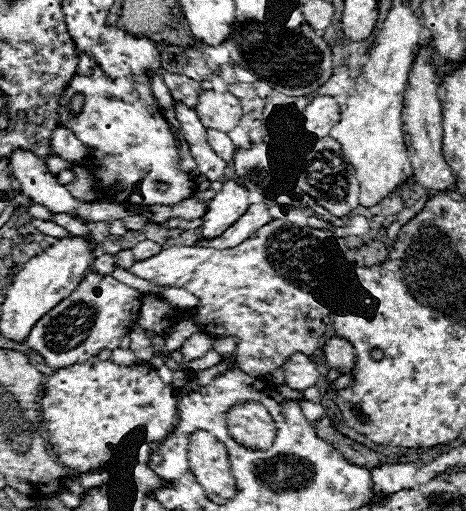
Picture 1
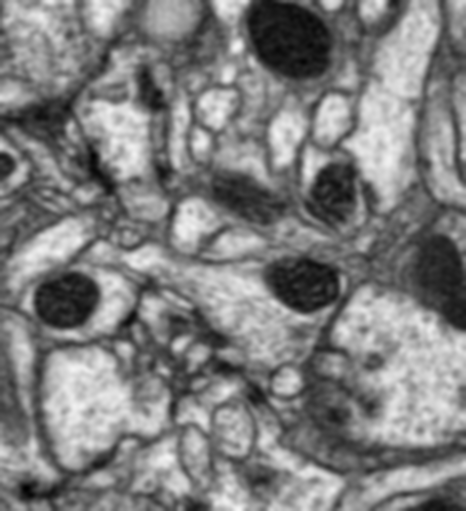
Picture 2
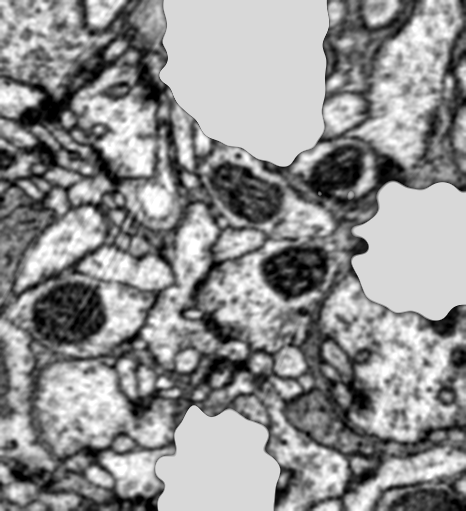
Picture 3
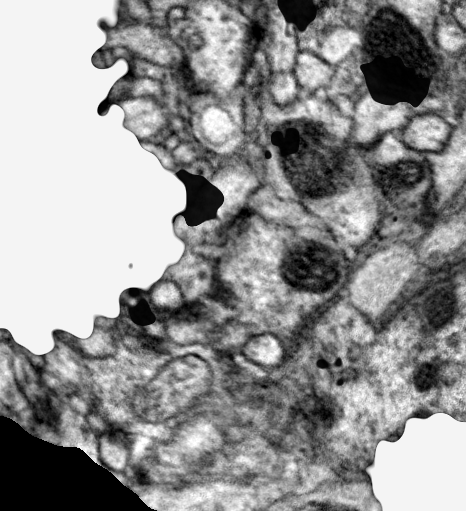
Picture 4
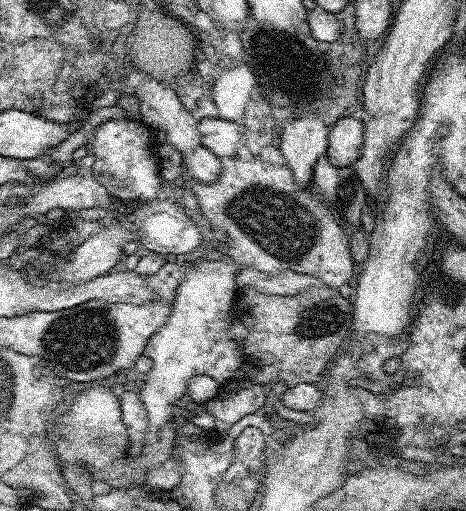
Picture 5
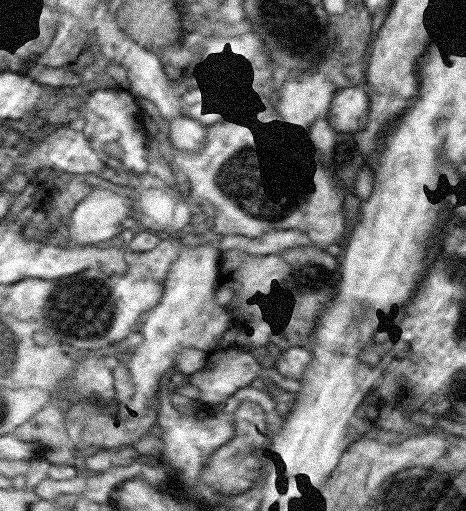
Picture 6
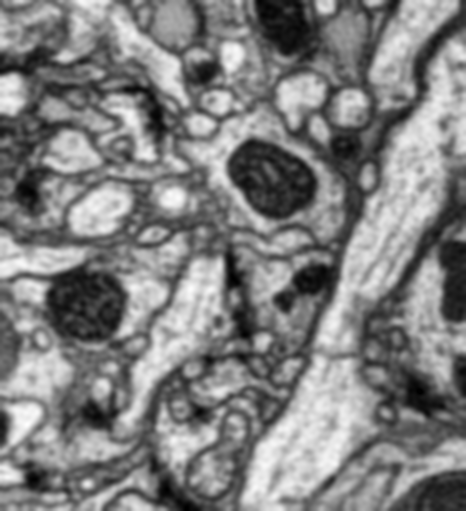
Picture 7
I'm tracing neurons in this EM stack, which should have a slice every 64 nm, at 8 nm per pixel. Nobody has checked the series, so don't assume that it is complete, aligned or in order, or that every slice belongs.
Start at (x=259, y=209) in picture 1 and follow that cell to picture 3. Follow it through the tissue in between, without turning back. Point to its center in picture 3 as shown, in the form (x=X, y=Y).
(x=232, y=244)

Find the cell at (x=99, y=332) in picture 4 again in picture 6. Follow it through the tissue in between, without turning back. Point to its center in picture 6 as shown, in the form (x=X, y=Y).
(x=151, y=447)

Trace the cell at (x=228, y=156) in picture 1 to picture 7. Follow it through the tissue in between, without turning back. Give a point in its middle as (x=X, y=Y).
(x=197, y=123)

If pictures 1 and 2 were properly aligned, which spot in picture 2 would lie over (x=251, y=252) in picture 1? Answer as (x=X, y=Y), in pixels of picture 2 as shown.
(x=239, y=272)

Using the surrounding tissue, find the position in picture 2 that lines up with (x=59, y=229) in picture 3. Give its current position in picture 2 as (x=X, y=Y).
(x=58, y=228)

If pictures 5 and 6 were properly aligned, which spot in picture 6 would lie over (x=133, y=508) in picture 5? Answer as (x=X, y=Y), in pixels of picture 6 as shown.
(x=124, y=469)

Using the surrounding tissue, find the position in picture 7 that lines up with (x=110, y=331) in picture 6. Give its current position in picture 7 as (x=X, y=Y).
(x=113, y=331)

